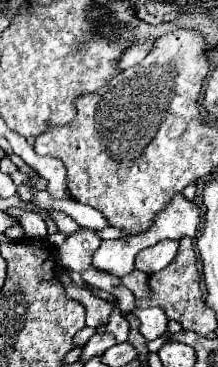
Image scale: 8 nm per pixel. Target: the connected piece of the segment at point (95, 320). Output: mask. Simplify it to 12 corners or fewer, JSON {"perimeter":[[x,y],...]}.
{"perimeter":[[75,283],[65,295],[85,307],[89,327],[109,323],[113,301],[101,299]]}

